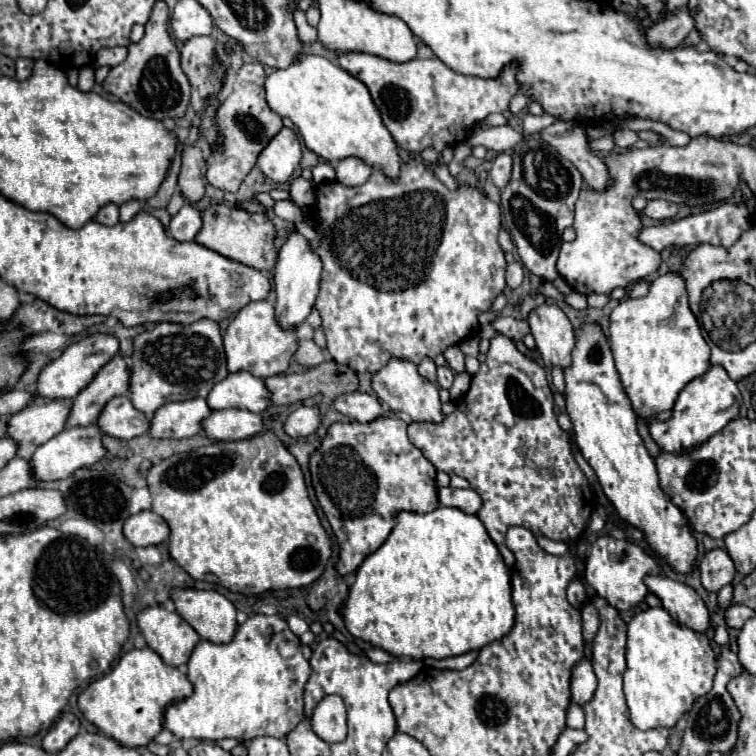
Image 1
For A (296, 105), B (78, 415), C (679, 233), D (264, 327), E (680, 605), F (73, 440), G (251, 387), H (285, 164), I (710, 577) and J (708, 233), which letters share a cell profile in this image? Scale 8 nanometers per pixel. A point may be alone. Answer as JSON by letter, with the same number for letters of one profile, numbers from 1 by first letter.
{"A":1,"B":2,"C":3,"D":4,"E":5,"F":6,"G":7,"H":8,"I":9,"J":3}

